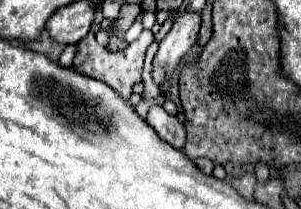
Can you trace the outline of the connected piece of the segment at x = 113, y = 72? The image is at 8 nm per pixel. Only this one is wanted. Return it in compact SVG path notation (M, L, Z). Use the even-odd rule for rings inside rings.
M144 30L140 34L138 40L130 42L124 50L118 50L118 52L110 52L108 48L100 46L94 38L94 34L90 32L86 38L82 38L78 42L78 52L76 52L76 58L74 58L74 70L80 70L80 74L88 74L90 78L96 78L96 80L102 80L104 84L112 86L112 90L116 90L124 100L130 100L130 94L132 94L132 86L136 82L140 82L140 76L142 76L142 64L144 64L144 52L146 48L152 44L154 36L150 30Z

